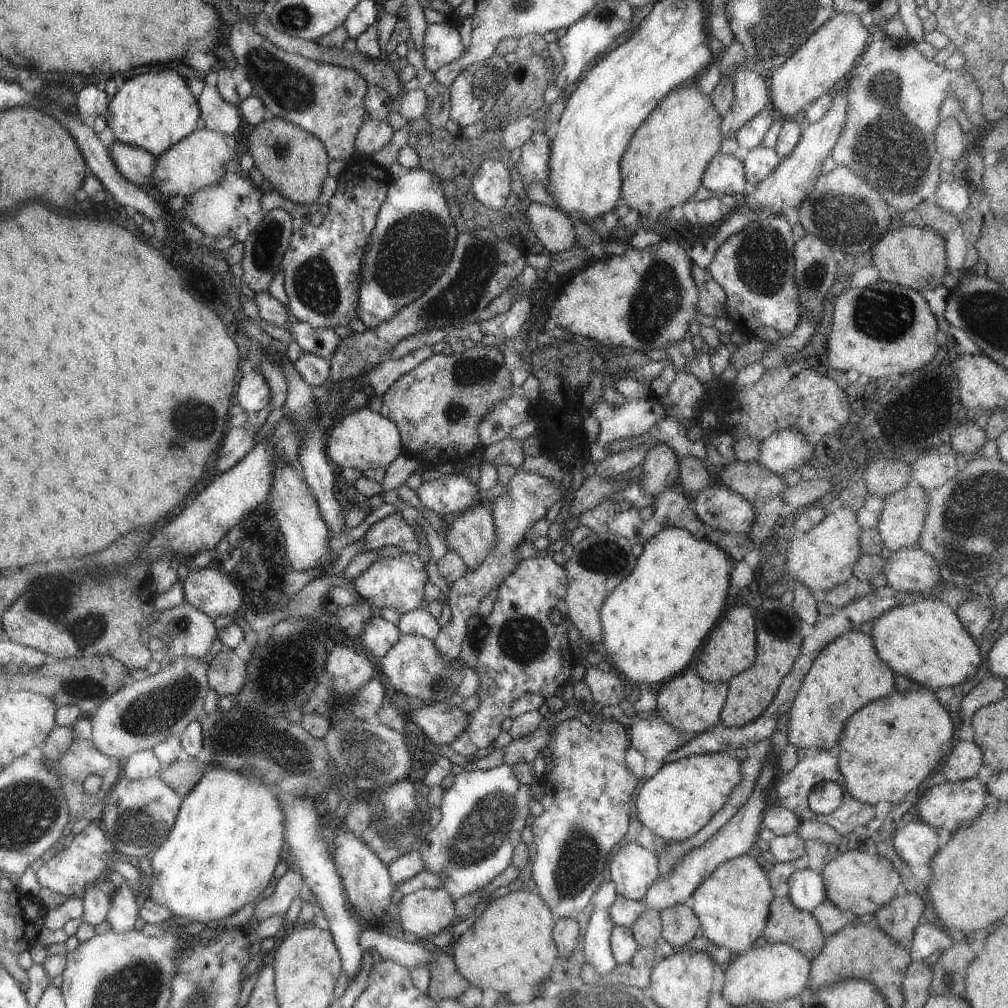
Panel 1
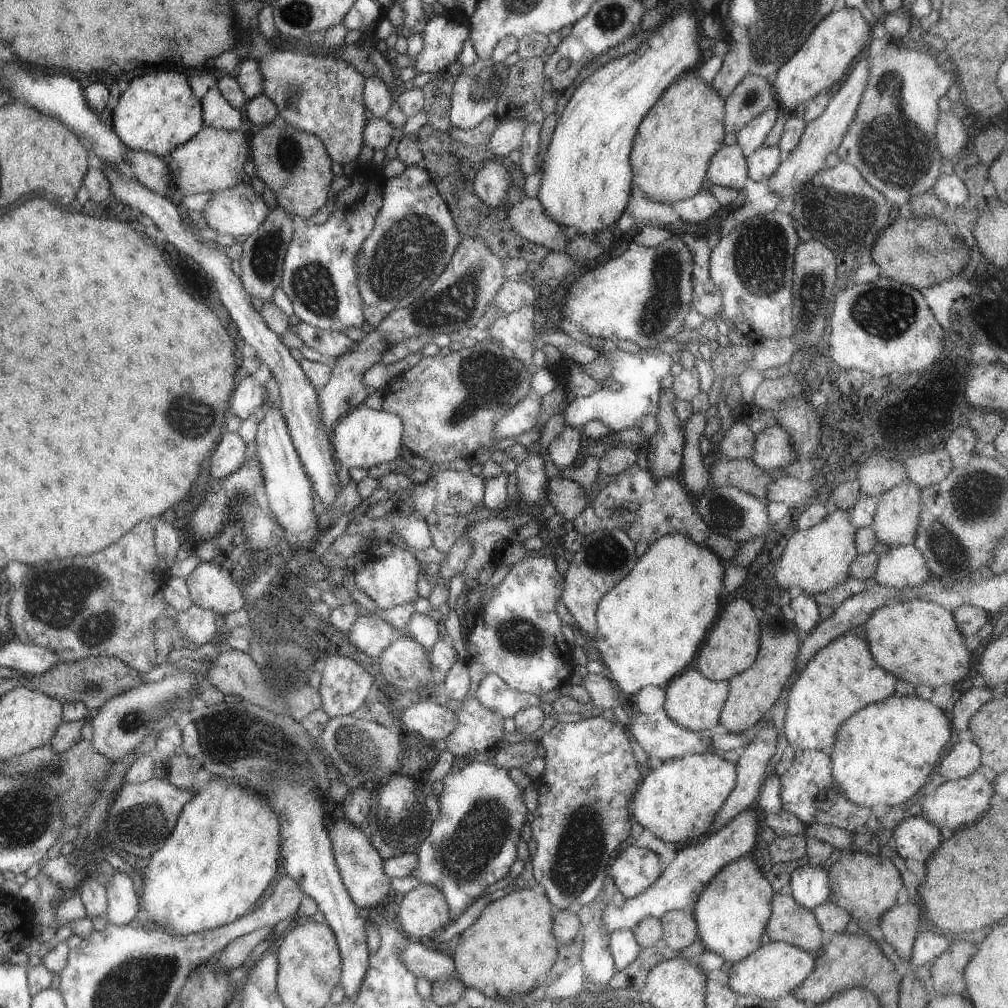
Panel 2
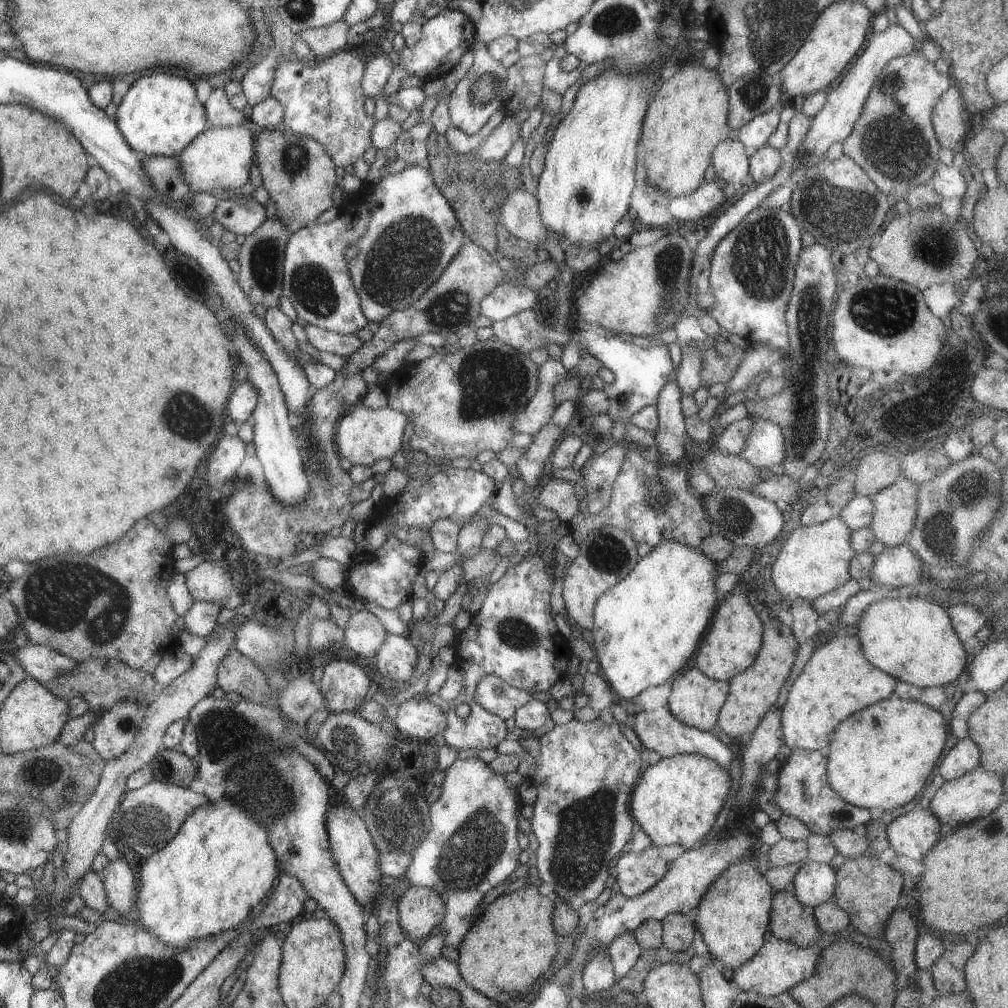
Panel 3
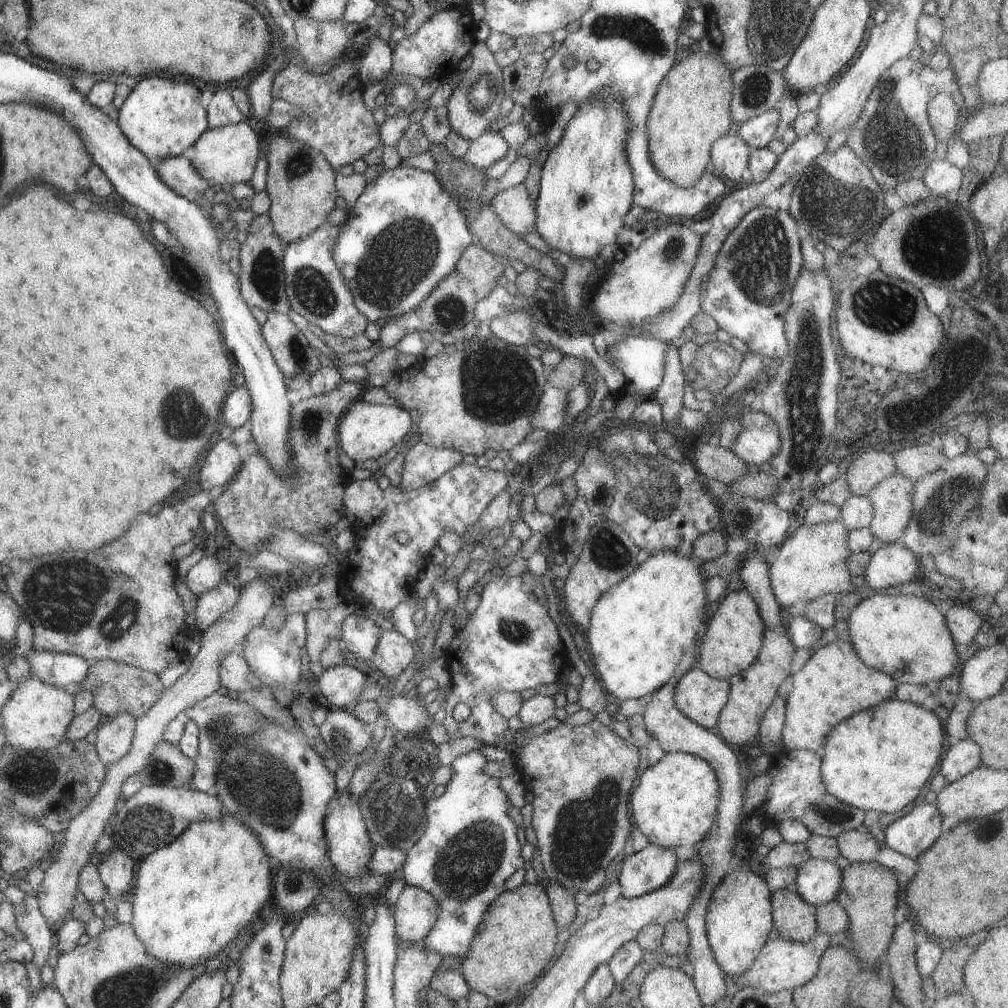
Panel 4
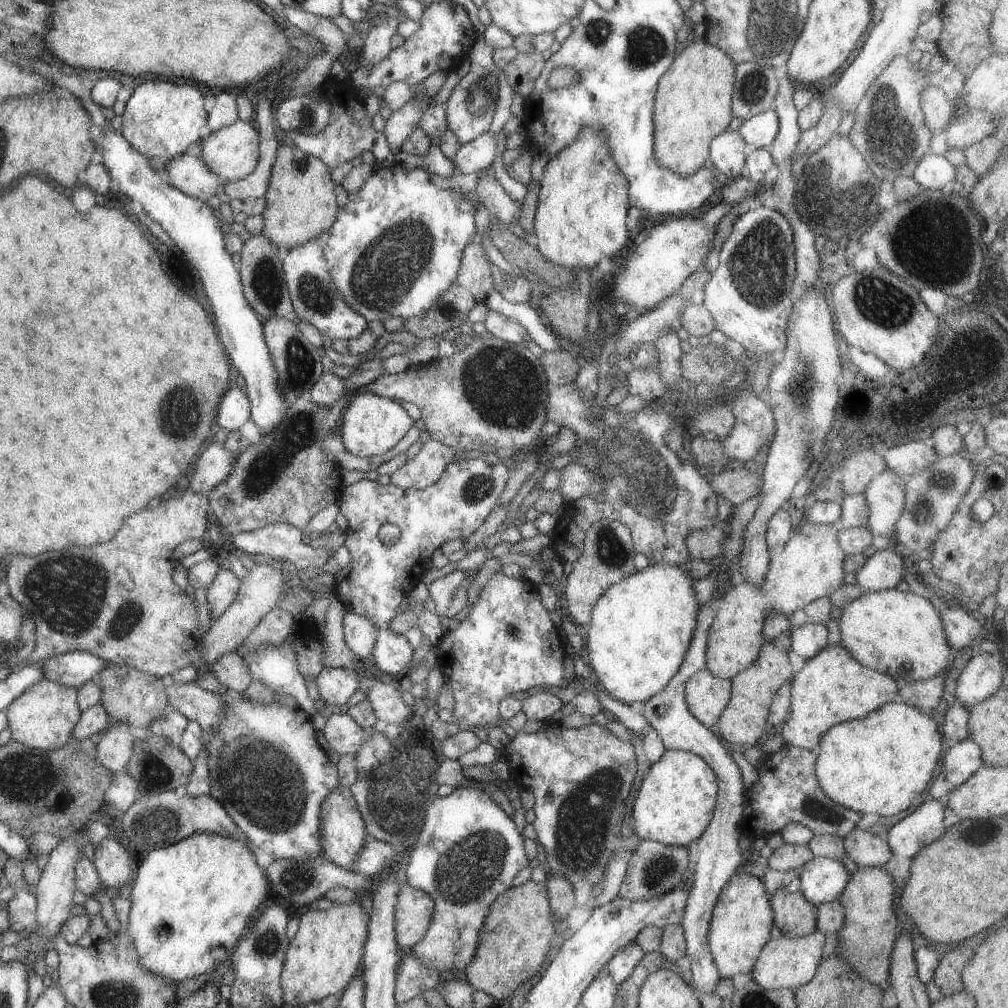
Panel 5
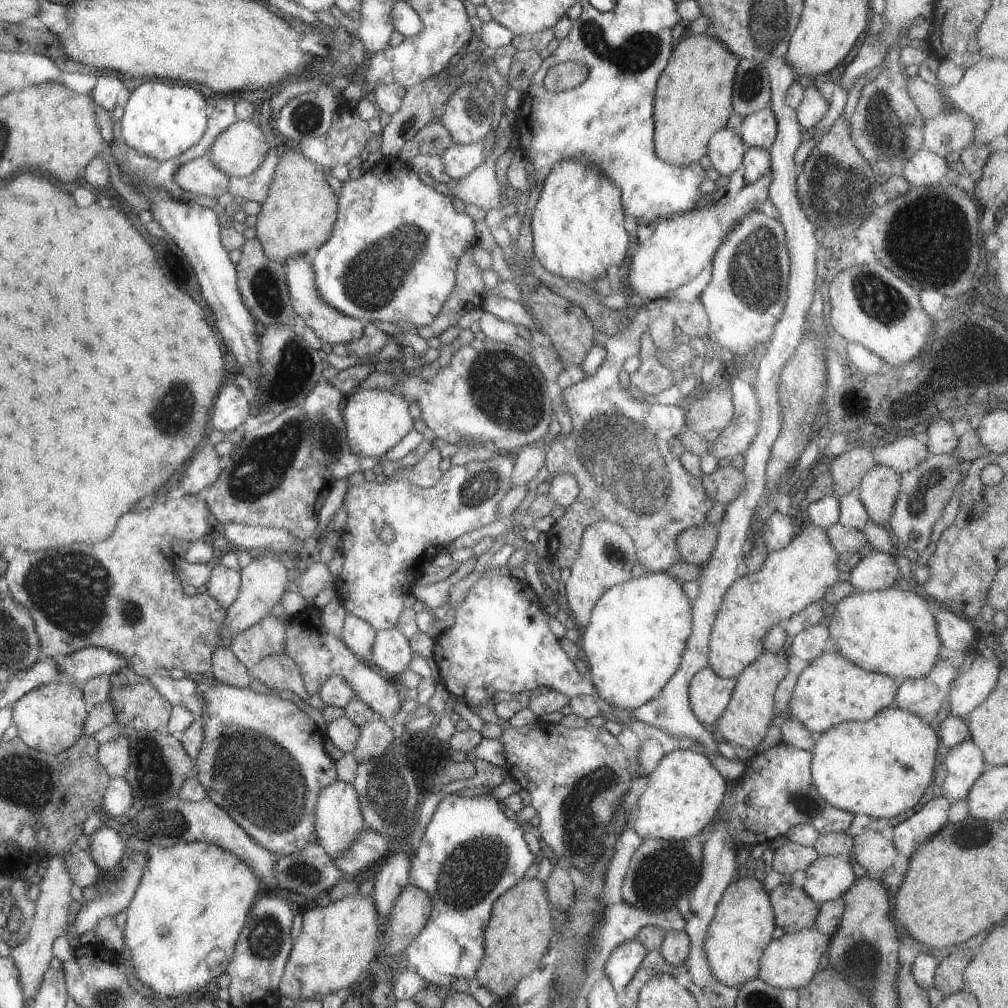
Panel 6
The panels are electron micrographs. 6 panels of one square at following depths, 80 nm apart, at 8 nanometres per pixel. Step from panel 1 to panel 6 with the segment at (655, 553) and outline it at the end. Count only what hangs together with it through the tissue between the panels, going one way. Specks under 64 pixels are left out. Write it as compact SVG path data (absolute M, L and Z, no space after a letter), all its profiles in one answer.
M665 571L643 573L641 577L609 587L595 601L588 621L580 628L577 646L587 672L583 676L595 688L596 696L614 709L633 710L651 700L673 676L681 660L692 616L690 598L682 584Z

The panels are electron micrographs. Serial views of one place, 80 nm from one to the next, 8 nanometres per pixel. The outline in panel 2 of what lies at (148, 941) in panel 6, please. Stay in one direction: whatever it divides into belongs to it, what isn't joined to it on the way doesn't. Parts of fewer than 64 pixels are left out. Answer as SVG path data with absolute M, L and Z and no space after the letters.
M204 777L197 791L193 792L191 800L188 800L180 810L176 823L171 829L169 836L163 841L163 844L151 853L147 866L140 872L142 878L143 890L141 890L140 910L147 912L149 919L147 921L165 926L165 930L169 935L188 935L202 930L209 930L221 925L229 924L239 918L241 915L248 913L255 902L259 900L259 896L263 894L263 890L269 880L275 876L275 872L279 872L280 866L280 836L279 836L279 821L276 812L269 806L269 803L255 791L250 791L247 787L239 783L224 783L219 777Z

